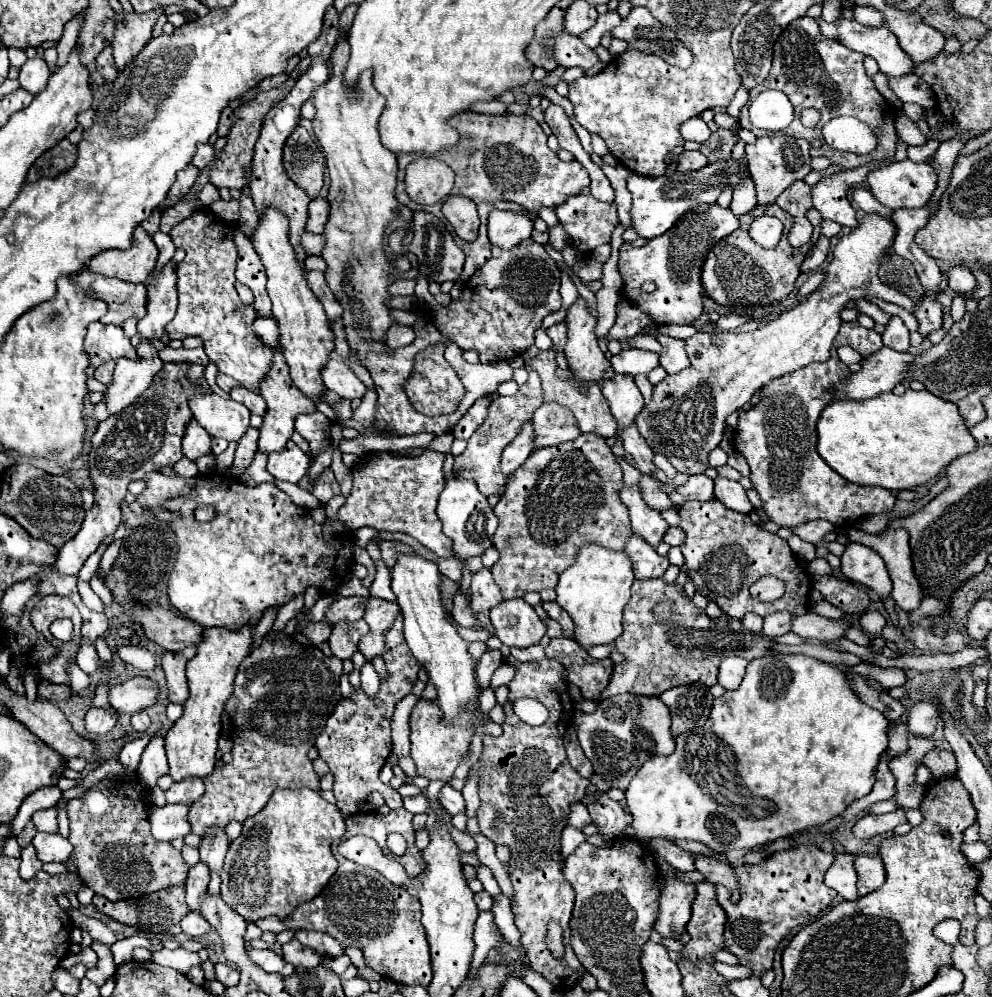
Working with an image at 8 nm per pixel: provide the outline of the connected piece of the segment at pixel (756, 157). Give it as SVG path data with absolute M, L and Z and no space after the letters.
M766 136L758 138L756 144L746 146L746 160L748 160L748 170L754 180L757 201L760 205L769 205L776 202L777 197L794 182L804 180L806 174L812 170L810 168L810 154L808 154L810 144L806 140L798 138L788 138L788 136Z

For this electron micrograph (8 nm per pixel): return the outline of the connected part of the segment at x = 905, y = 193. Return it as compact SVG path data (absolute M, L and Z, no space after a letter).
M912 160L892 162L892 164L884 166L884 168L872 170L866 180L868 180L870 190L876 196L876 200L882 202L884 206L892 208L892 210L896 210L896 208L920 208L920 206L924 206L932 198L936 186L938 186L938 174L936 174L936 170L930 164L926 164L926 162L916 164Z

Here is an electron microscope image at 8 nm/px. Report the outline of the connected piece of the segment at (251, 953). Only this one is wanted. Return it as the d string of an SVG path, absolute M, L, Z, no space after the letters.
M250 948L248 950L248 958L258 964L262 970L266 972L274 972L274 974L282 974L282 976L290 976L294 974L294 966L288 964L282 956L274 954L272 950L256 950L256 948Z

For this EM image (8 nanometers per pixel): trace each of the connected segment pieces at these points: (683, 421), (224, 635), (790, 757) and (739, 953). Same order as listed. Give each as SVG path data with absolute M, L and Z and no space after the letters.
M864 214L864 218L858 222L858 226L852 232L840 236L836 248L832 250L832 260L828 262L828 266L824 270L824 280L818 286L818 290L812 292L808 298L800 300L798 306L782 312L774 322L770 322L758 330L752 330L752 332L716 330L710 334L698 332L692 338L688 338L686 340L686 352L690 358L690 366L680 370L678 374L666 376L660 384L656 384L654 394L652 394L652 402L648 406L644 406L644 410L636 416L636 426L638 426L640 434L646 438L646 442L650 444L650 448L654 452L660 452L660 454L664 452L664 456L670 460L670 464L678 472L684 472L688 476L704 474L704 470L708 468L708 454L714 448L718 448L718 444L722 442L726 418L732 412L738 412L744 404L748 404L750 398L756 392L760 392L760 388L766 382L770 382L778 376L784 376L788 372L794 372L798 368L804 368L812 362L828 360L832 340L838 334L840 324L842 324L840 312L850 302L854 302L858 298L878 296L886 302L894 302L894 304L906 308L908 312L914 312L914 300L912 298L904 296L898 290L884 286L878 278L880 264L892 256L894 236L896 236L896 226L890 218L884 218L882 214Z
M250 624L238 630L206 628L204 640L198 646L198 654L186 664L190 698L184 704L184 714L174 722L174 726L166 734L166 754L170 762L168 774L172 776L172 780L180 782L188 778L206 778L208 774L212 774L216 764L214 754L218 750L220 738L220 714L232 694L232 684L238 666L252 650L252 632L254 628Z
M768 654L762 658L756 658L748 664L746 676L742 684L726 692L722 698L714 700L712 712L706 720L704 726L696 728L696 732L684 732L676 738L676 750L670 756L654 756L644 766L638 770L638 774L632 778L628 790L626 790L626 802L628 802L628 812L632 814L632 826L636 830L636 836L646 840L646 838L670 838L670 840L696 840L704 842L716 852L730 852L736 848L752 850L756 846L764 846L768 842L774 842L778 838L792 836L794 832L820 826L834 816L842 814L854 800L870 794L874 782L876 782L876 768L880 762L880 756L888 748L888 728L890 722L886 716L870 706L866 706L856 692L852 690L852 680L850 672L840 668L838 664L828 664L818 658L806 656L806 654Z
M800 844L794 846L792 852L776 852L762 860L756 866L738 866L736 878L740 880L740 900L734 904L730 900L730 892L724 886L716 886L716 900L726 912L726 924L724 924L724 950L732 952L742 966L748 966L752 970L752 976L762 978L764 972L772 970L774 952L778 944L790 934L792 928L808 924L812 918L816 918L822 910L826 910L832 900L836 898L836 892L824 884L824 872L832 866L834 854L826 854L815 844Z

